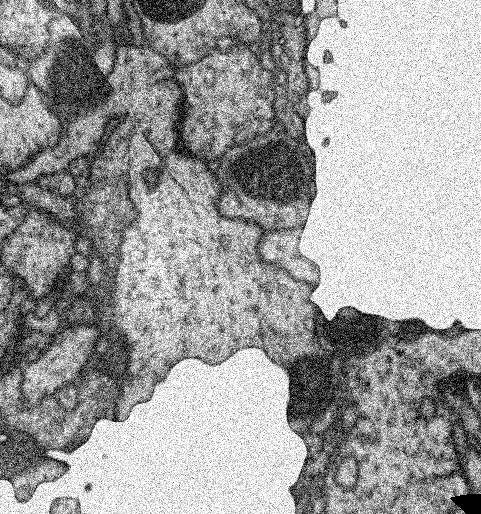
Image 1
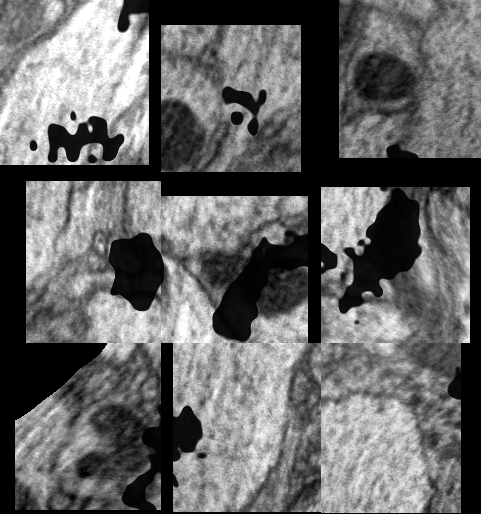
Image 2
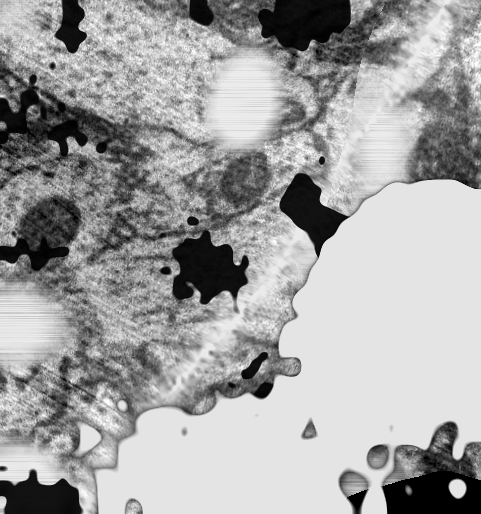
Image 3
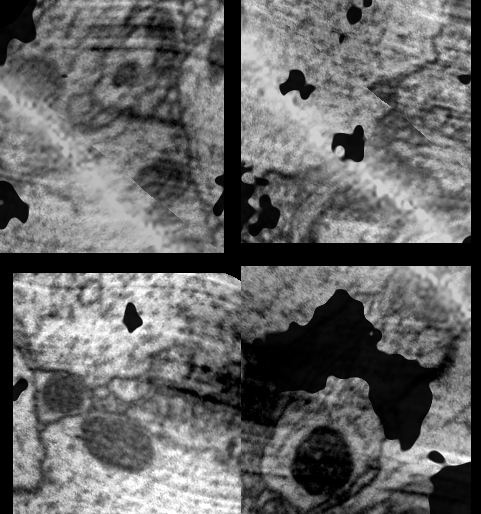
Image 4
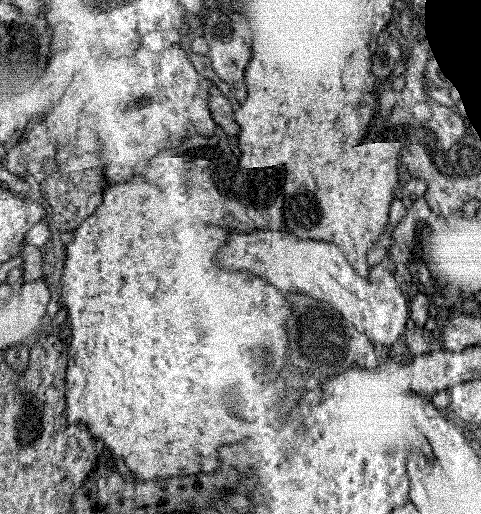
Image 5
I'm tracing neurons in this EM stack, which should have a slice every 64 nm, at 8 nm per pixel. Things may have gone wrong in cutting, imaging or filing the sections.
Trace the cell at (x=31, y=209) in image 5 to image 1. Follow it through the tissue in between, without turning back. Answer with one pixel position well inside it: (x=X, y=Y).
(x=39, y=250)

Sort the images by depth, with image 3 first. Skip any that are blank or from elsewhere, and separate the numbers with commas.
3, 2, 4, 1, 5

